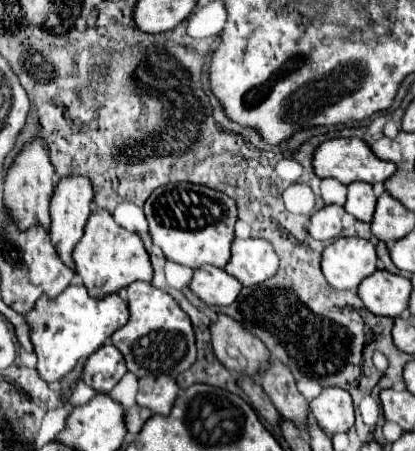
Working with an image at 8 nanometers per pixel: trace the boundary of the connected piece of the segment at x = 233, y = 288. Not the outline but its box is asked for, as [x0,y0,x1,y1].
[191,266,241,306]

